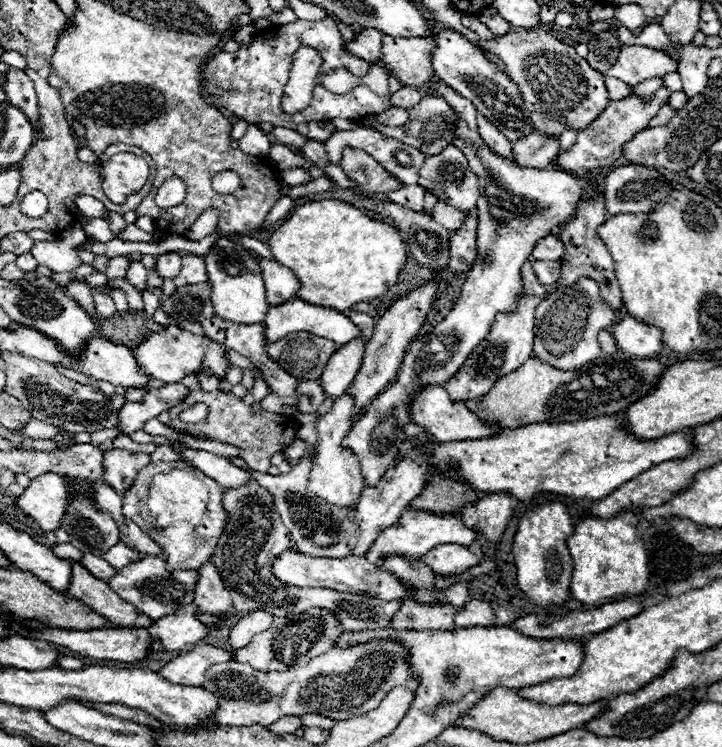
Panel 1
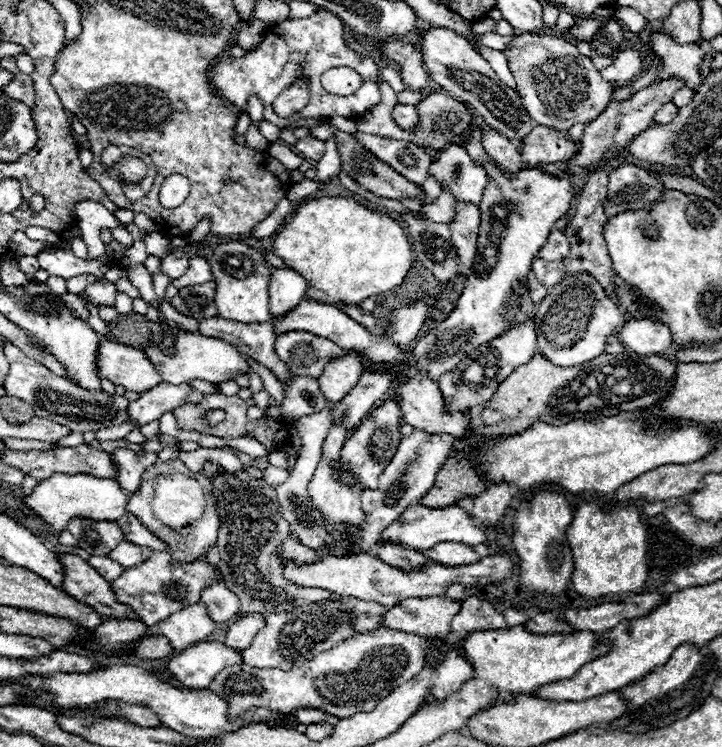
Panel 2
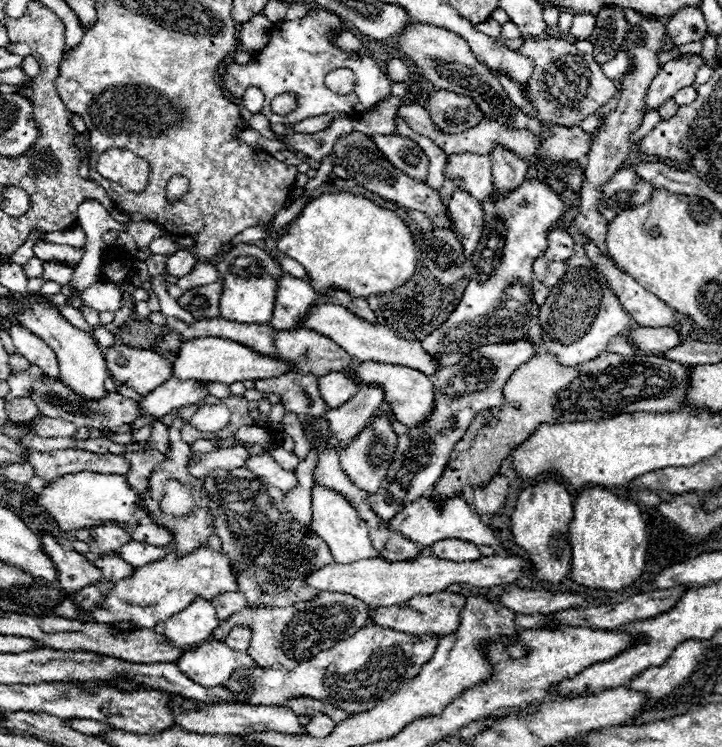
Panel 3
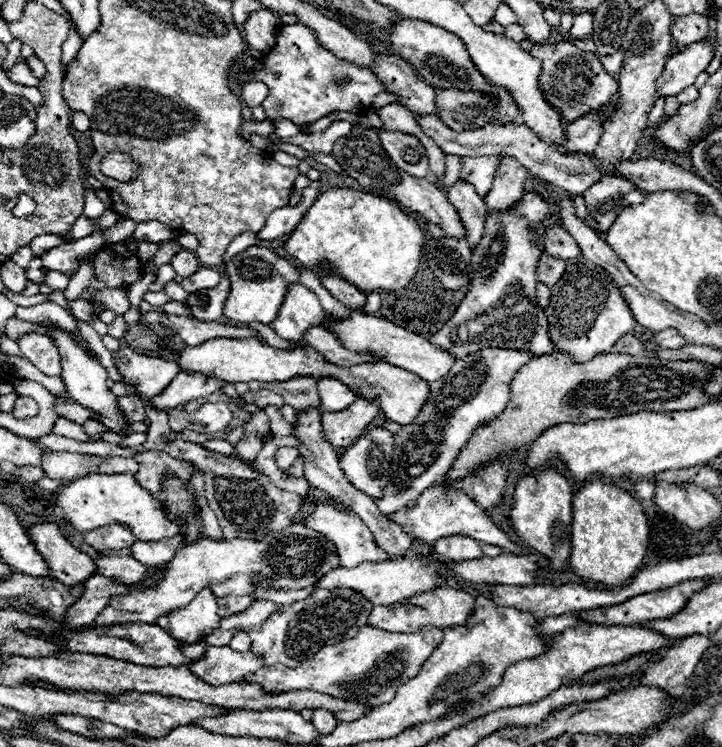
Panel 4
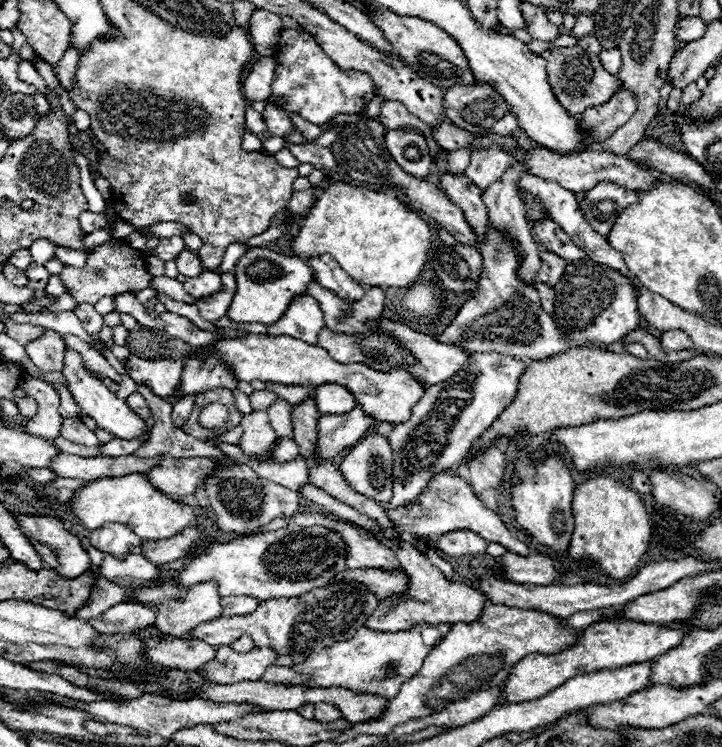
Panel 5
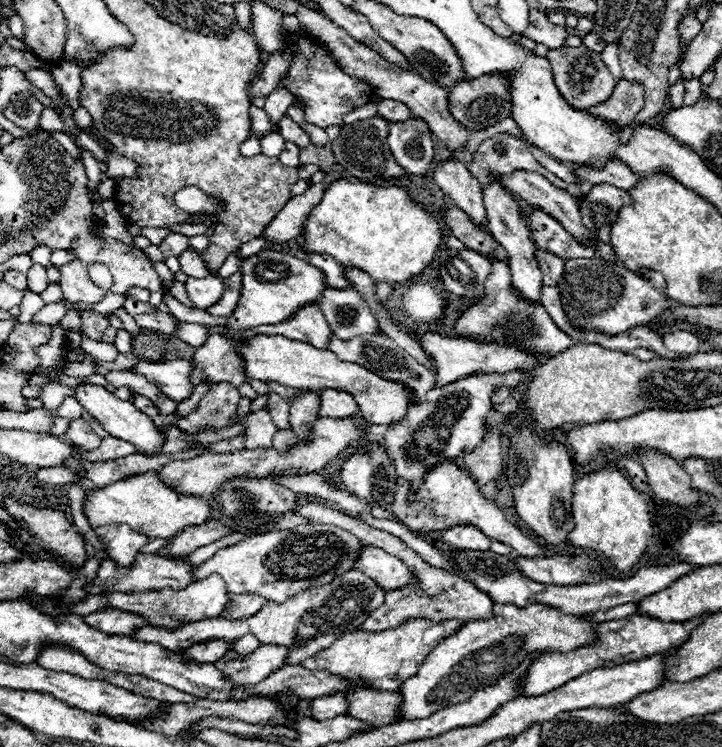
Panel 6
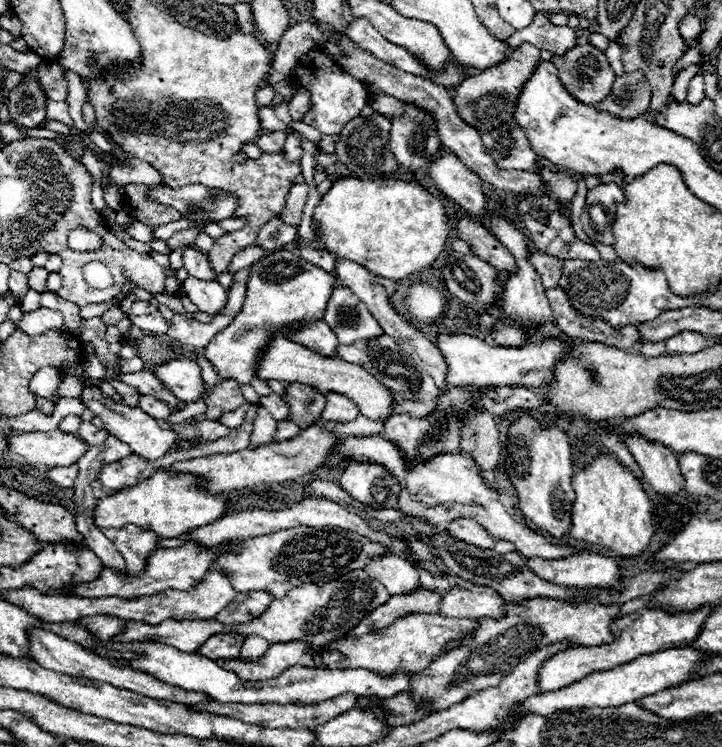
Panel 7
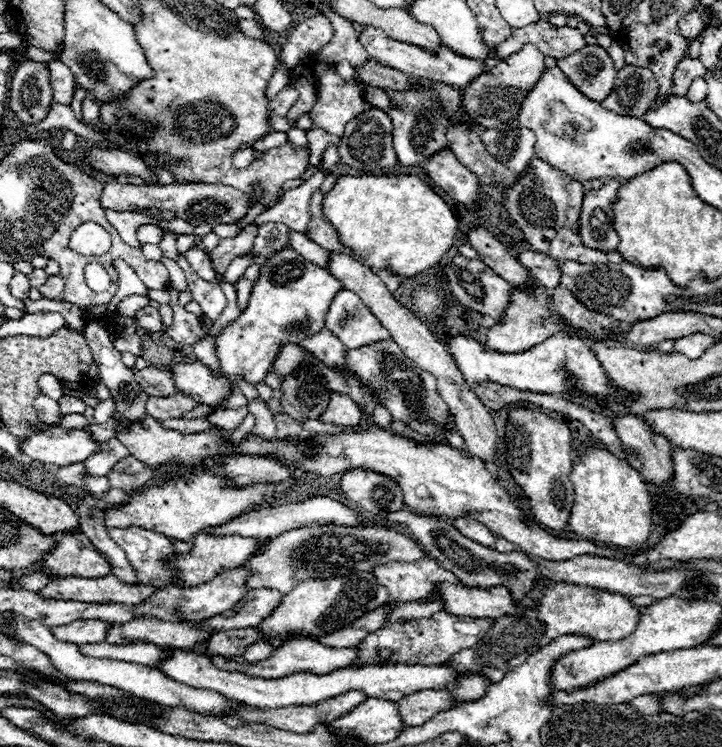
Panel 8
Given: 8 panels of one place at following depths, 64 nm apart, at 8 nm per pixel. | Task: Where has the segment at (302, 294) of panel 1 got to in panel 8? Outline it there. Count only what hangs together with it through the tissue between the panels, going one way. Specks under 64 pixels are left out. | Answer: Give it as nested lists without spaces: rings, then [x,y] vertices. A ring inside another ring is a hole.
[[[340,176],[336,186],[324,196],[322,216],[334,226],[338,240],[348,248],[352,258],[358,258],[372,270],[386,268],[400,278],[414,276],[438,264],[458,232],[458,222],[448,204],[418,176]]]

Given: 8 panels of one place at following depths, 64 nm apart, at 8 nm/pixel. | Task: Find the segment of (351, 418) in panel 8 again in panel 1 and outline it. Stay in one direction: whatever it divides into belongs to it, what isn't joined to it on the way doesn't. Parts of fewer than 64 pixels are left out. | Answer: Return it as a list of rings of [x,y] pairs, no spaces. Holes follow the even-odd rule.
[[[354,338],[354,342],[348,342],[346,346],[338,346],[320,378],[320,384],[328,396],[338,398],[350,388],[362,366],[362,356],[364,342],[360,338]]]

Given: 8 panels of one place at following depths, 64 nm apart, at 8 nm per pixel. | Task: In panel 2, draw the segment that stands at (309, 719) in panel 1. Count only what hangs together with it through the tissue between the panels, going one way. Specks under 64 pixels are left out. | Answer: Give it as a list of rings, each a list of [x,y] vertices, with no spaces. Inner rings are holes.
[[[300,708],[300,710],[294,710],[292,716],[298,718],[300,724],[314,724],[314,722],[328,722],[328,724],[336,724],[338,718],[336,716],[330,716],[330,714],[324,714],[316,708]]]

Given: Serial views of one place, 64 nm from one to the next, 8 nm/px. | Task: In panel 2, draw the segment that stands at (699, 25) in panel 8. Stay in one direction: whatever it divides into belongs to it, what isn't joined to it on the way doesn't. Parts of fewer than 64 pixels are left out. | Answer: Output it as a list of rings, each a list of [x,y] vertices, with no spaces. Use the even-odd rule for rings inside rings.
[[[678,2],[670,16],[662,22],[662,30],[678,44],[698,42],[700,38],[700,6],[698,2]]]

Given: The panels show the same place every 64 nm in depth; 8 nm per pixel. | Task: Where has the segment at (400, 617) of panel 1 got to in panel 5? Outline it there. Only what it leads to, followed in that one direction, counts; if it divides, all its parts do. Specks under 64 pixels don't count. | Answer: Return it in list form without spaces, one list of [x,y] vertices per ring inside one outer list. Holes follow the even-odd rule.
[[[372,532],[374,538],[380,540],[380,544],[384,544],[386,548],[390,548],[396,558],[400,560],[400,564],[406,568],[406,572],[410,574],[410,588],[394,598],[388,598],[382,602],[382,606],[378,606],[378,610],[374,610],[374,614],[370,614],[366,626],[372,630],[382,630],[382,632],[400,632],[400,630],[408,630],[414,628],[416,624],[428,622],[428,624],[456,624],[456,622],[472,622],[480,616],[482,612],[482,604],[486,600],[484,594],[472,590],[470,586],[462,584],[462,582],[448,582],[442,572],[438,568],[434,568],[416,548],[412,548],[408,542],[400,542],[394,544],[388,538],[382,538],[380,534]]]

